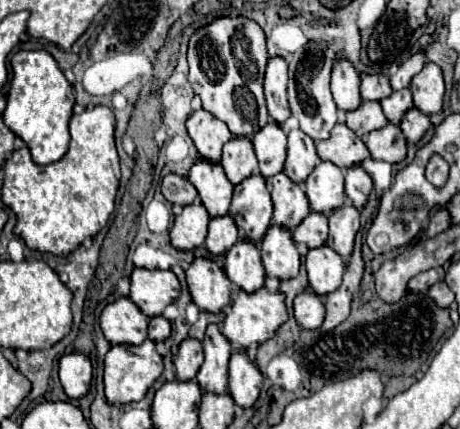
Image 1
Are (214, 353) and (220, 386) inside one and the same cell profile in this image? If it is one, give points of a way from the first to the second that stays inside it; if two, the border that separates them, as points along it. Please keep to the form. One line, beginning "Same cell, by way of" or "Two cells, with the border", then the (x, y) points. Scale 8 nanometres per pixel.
Same cell, by way of (214, 376)

